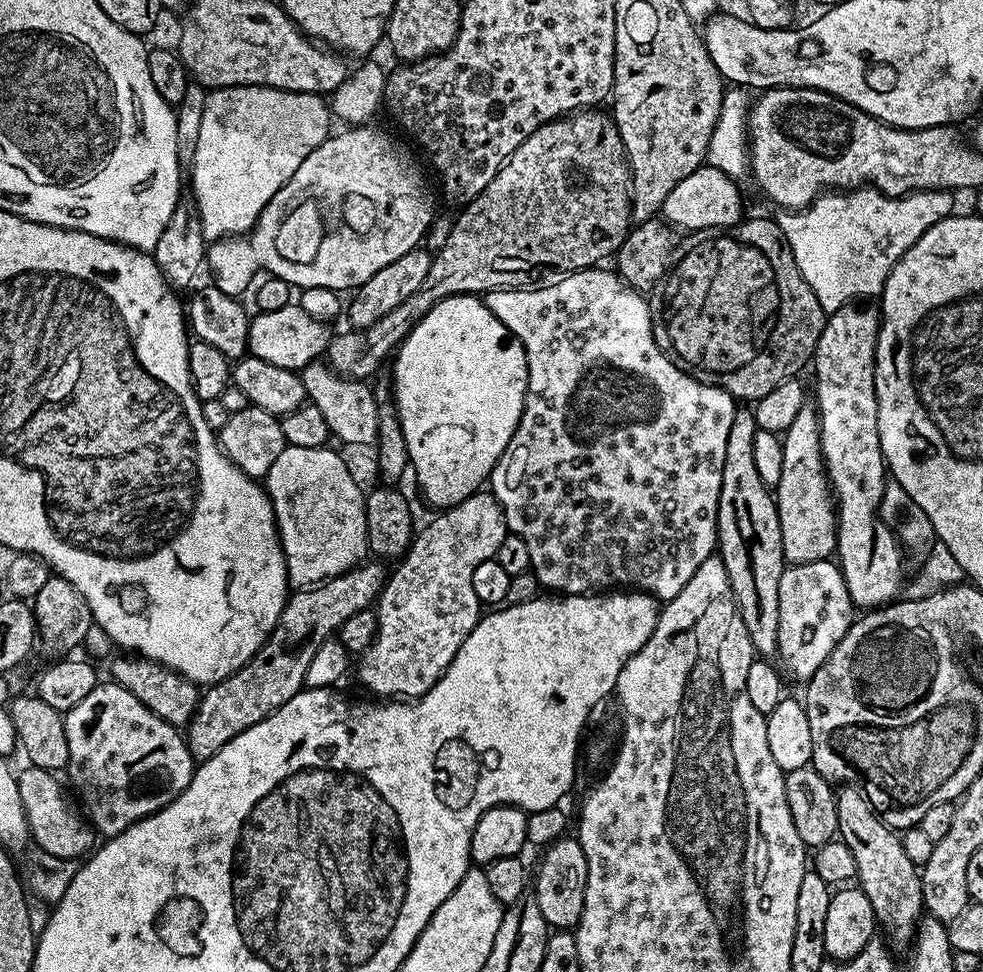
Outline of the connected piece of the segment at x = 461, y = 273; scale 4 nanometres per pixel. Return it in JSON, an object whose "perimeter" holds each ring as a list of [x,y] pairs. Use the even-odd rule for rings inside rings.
{"perimeter":[[[577,110],[559,120],[552,120],[549,124],[543,124],[538,130],[534,130],[534,134],[530,134],[530,138],[526,138],[526,142],[522,142],[522,146],[518,146],[518,150],[514,150],[514,154],[510,154],[510,158],[500,167],[498,174],[490,182],[490,186],[486,186],[486,190],[482,190],[482,194],[474,197],[469,204],[463,205],[461,212],[464,213],[453,222],[452,229],[449,230],[448,237],[444,240],[444,245],[438,250],[435,249],[432,265],[430,266],[430,274],[426,274],[426,282],[422,282],[420,289],[410,298],[406,298],[406,302],[402,302],[402,306],[398,306],[398,310],[390,310],[390,314],[386,314],[386,318],[380,318],[378,322],[374,322],[374,326],[369,328],[352,328],[347,330],[348,332],[342,333],[341,336],[340,333],[333,335],[326,353],[328,367],[333,368],[335,372],[340,373],[342,376],[349,376],[351,380],[367,381],[369,379],[368,376],[374,375],[383,366],[384,359],[386,359],[386,364],[389,357],[395,353],[400,346],[400,341],[404,339],[412,325],[417,324],[437,302],[445,300],[447,296],[483,294],[493,292],[496,288],[531,288],[539,285],[541,282],[551,281],[561,274],[580,272],[583,268],[599,265],[601,262],[604,262],[607,256],[608,259],[615,257],[616,251],[622,246],[622,242],[630,231],[630,225],[633,223],[632,174],[616,121],[612,119],[607,111],[596,111],[600,110]]]}

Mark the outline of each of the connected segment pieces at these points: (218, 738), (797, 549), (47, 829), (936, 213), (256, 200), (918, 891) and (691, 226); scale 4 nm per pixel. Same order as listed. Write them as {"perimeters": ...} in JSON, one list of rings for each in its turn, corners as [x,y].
{"perimeters":[[[[372,558],[341,576],[289,595],[274,630],[254,658],[232,672],[230,678],[203,689],[196,713],[186,725],[186,739],[193,761],[214,758],[226,742],[238,738],[242,730],[250,730],[250,726],[274,714],[278,706],[290,702],[290,698],[305,687],[306,670],[310,670],[314,654],[318,654],[320,647],[339,633],[350,614],[358,614],[358,610],[372,608],[377,603],[386,579],[386,568],[384,572],[383,567],[385,565],[379,559]]],[[[805,402],[798,410],[793,424],[783,433],[782,439],[782,478],[774,486],[778,522],[782,526],[782,550],[788,564],[805,564],[827,560],[836,550],[836,505],[828,473],[824,470],[824,455],[820,449],[820,413],[811,403]]],[[[31,764],[17,773],[18,790],[29,822],[31,839],[48,854],[79,859],[93,849],[96,834],[87,819],[78,810],[76,812],[56,779],[50,771]]],[[[853,188],[851,190],[832,190],[827,194],[822,194],[813,204],[808,205],[803,210],[788,210],[783,213],[784,217],[779,217],[778,223],[782,234],[786,238],[786,242],[790,246],[790,250],[794,254],[794,262],[798,262],[798,270],[802,274],[802,278],[806,278],[806,282],[810,286],[810,290],[814,290],[814,294],[820,303],[820,309],[826,314],[837,312],[843,308],[845,304],[860,302],[863,296],[879,297],[884,290],[884,283],[890,274],[890,270],[898,262],[898,258],[902,258],[902,254],[906,254],[906,250],[910,250],[910,246],[914,246],[914,242],[918,242],[918,238],[922,238],[922,234],[926,234],[926,230],[930,230],[930,226],[934,226],[934,222],[942,222],[942,218],[953,215],[951,191],[930,191],[930,192],[910,192],[907,196],[887,196],[885,192],[879,192],[877,188]]],[[[230,86],[229,88],[211,89],[206,98],[206,111],[202,113],[202,127],[198,129],[198,146],[194,146],[194,154],[190,161],[193,196],[191,196],[191,199],[196,205],[196,211],[200,213],[205,241],[211,242],[223,239],[226,236],[238,236],[251,232],[260,212],[266,206],[266,202],[270,202],[270,198],[274,198],[274,194],[278,194],[278,190],[282,190],[282,186],[286,186],[286,182],[290,182],[290,178],[294,178],[294,170],[298,170],[298,166],[302,166],[302,162],[306,162],[310,153],[321,142],[328,139],[330,135],[328,127],[331,124],[334,124],[334,117],[330,111],[329,101],[320,94],[287,92],[286,90],[267,88],[266,86]]],[[[841,787],[836,792],[836,809],[839,839],[854,854],[856,880],[866,898],[870,898],[870,906],[874,906],[877,925],[893,945],[911,945],[924,912],[924,899],[918,868],[910,862],[901,837],[880,821],[859,788]]],[[[701,166],[694,174],[682,178],[670,194],[666,194],[666,202],[662,216],[673,229],[685,228],[685,233],[703,232],[705,228],[729,228],[739,224],[744,212],[744,200],[740,197],[740,188],[735,179],[727,176],[722,170],[711,166]]]]}

